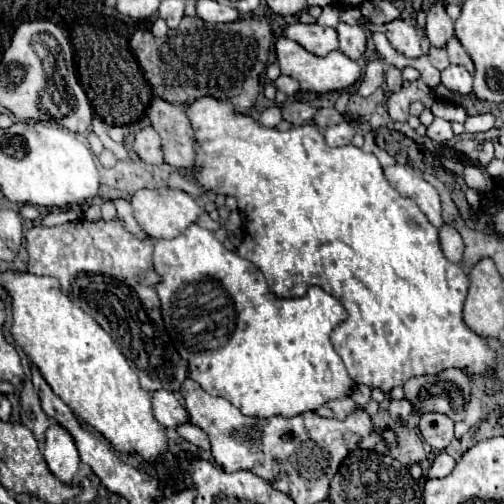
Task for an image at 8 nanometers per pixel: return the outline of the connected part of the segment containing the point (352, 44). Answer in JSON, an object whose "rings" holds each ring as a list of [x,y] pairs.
{"rings":[[[340,22],[336,26],[338,38],[340,38],[340,52],[346,54],[350,60],[360,60],[366,52],[366,34],[360,26],[350,26],[346,22]]]}

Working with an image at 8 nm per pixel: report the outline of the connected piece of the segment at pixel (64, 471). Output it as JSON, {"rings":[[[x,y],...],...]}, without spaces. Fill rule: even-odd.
{"rings":[[[52,424],[46,430],[46,444],[44,444],[44,460],[50,472],[64,484],[70,484],[74,474],[78,472],[80,458],[72,436],[58,424]]]}

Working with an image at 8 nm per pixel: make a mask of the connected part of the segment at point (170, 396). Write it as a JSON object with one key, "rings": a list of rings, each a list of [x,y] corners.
{"rings":[[[168,390],[152,392],[152,410],[154,418],[162,428],[172,428],[188,422],[188,412],[174,392]]]}

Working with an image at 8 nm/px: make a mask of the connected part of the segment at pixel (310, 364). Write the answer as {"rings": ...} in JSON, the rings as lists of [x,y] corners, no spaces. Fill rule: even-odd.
{"rings":[[[194,223],[188,227],[188,229],[180,234],[177,238],[172,240],[156,240],[156,248],[154,248],[154,268],[156,272],[162,276],[162,282],[160,286],[156,286],[158,290],[158,296],[162,300],[162,316],[166,320],[166,328],[168,328],[168,334],[172,338],[172,342],[176,344],[176,350],[182,358],[188,360],[190,364],[190,378],[194,382],[198,382],[208,394],[212,396],[220,396],[220,398],[226,398],[230,404],[234,404],[244,416],[252,416],[252,418],[270,418],[270,416],[284,416],[284,418],[292,418],[292,416],[298,416],[298,414],[304,414],[308,410],[318,410],[320,406],[324,406],[326,402],[330,400],[336,400],[336,398],[346,398],[350,396],[352,388],[354,388],[354,382],[352,378],[348,376],[346,372],[346,366],[342,362],[342,358],[336,354],[332,342],[330,342],[330,334],[332,330],[336,330],[346,318],[346,308],[330,294],[326,294],[320,286],[310,286],[308,292],[302,296],[302,298],[290,298],[290,300],[278,300],[272,296],[272,292],[268,290],[266,286],[266,280],[262,276],[262,272],[248,260],[236,256],[234,252],[226,250],[210,230],[206,228],[200,228],[197,223]],[[188,286],[196,286],[196,294],[192,296],[198,296],[198,298],[190,298],[190,300],[184,300],[180,298],[182,290],[186,290]]]}

